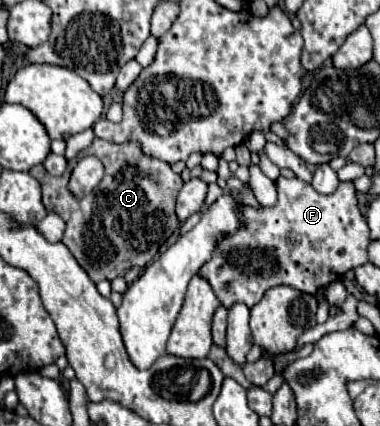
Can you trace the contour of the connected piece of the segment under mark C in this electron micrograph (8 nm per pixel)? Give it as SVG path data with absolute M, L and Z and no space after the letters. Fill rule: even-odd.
M93 139L87 149L69 161L63 175L53 177L43 165L35 165L29 173L39 179L43 187L43 203L47 211L61 215L67 223L63 243L71 249L79 265L95 283L125 275L125 271L133 265L145 267L157 255L161 243L165 243L173 235L175 227L179 227L175 199L183 185L181 175L173 173L167 163L145 155L137 141L117 145L103 139ZM87 155L101 159L105 165L105 177L89 195L75 199L67 191L67 181L77 161Z

